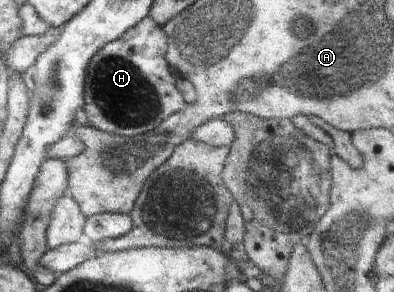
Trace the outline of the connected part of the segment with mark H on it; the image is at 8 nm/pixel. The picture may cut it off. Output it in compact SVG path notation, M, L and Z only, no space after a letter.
M145 16L136 26L128 29L120 38L105 44L91 58L84 77L83 105L88 124L121 137L133 138L144 134L160 124L167 116L181 111L185 106L183 94L174 86L165 54L168 41L165 30L150 16Z

